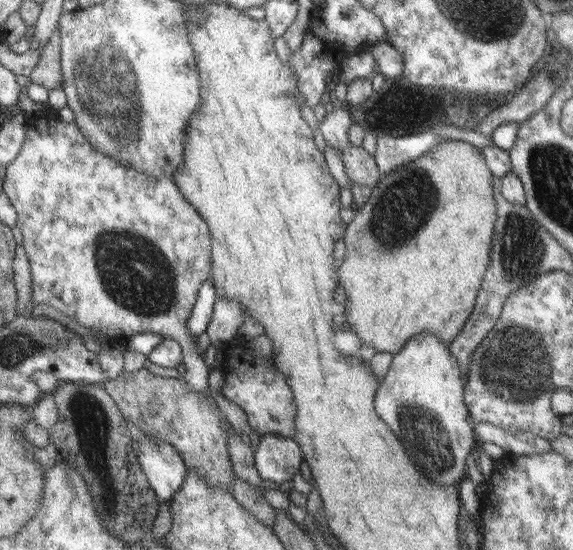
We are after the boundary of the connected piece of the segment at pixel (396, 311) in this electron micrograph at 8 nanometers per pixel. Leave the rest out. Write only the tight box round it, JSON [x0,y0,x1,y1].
[338,140,498,354]

